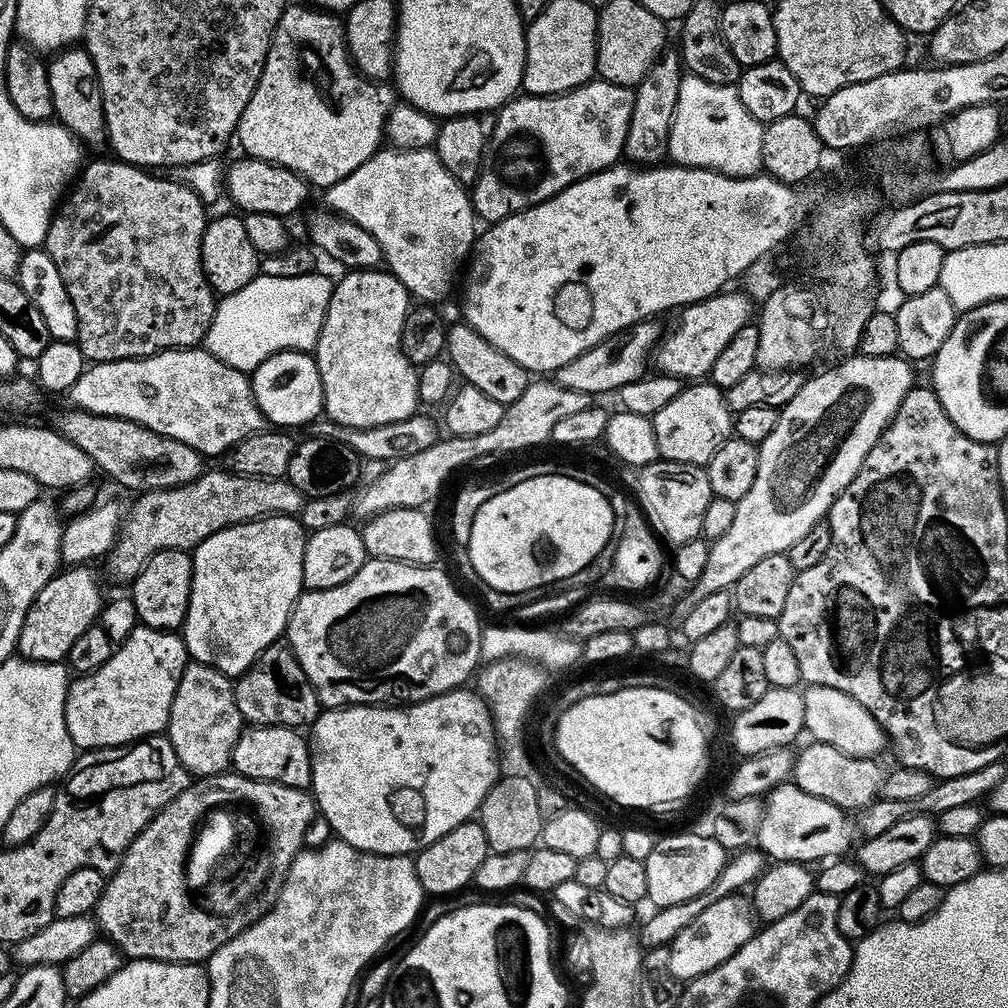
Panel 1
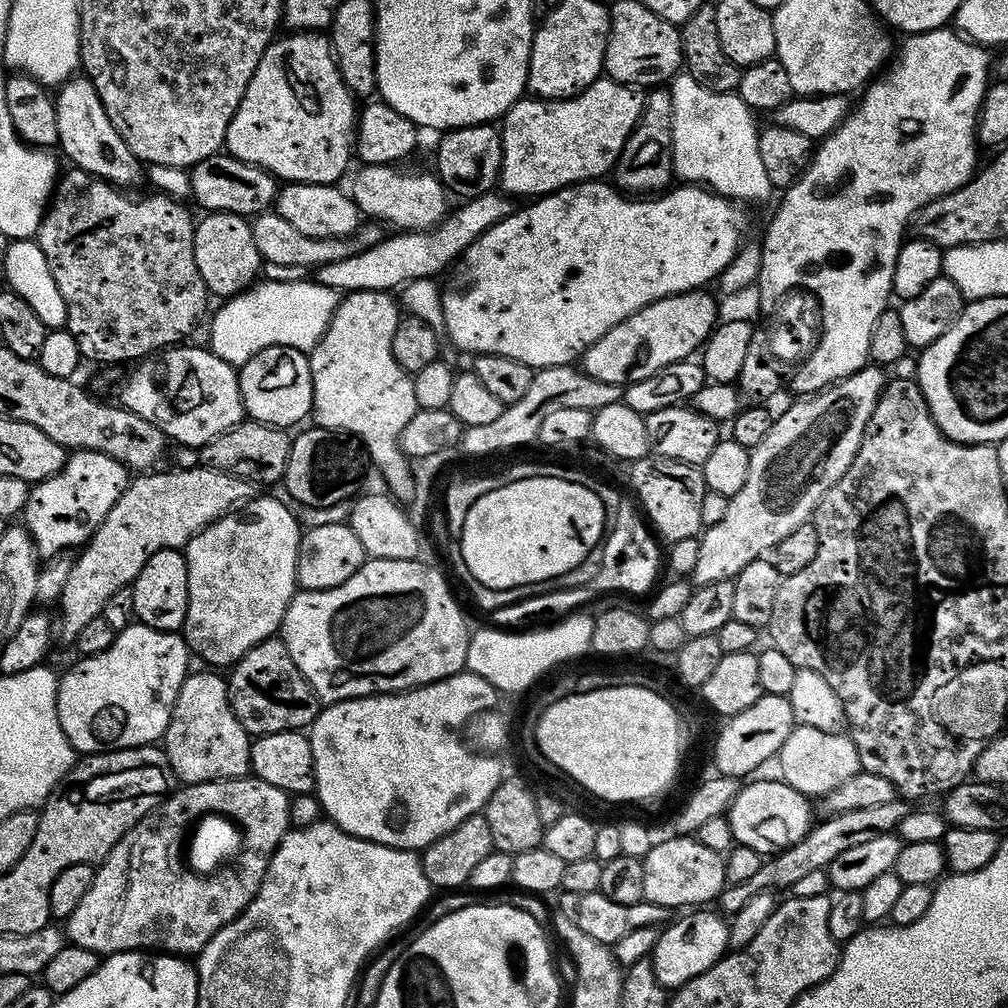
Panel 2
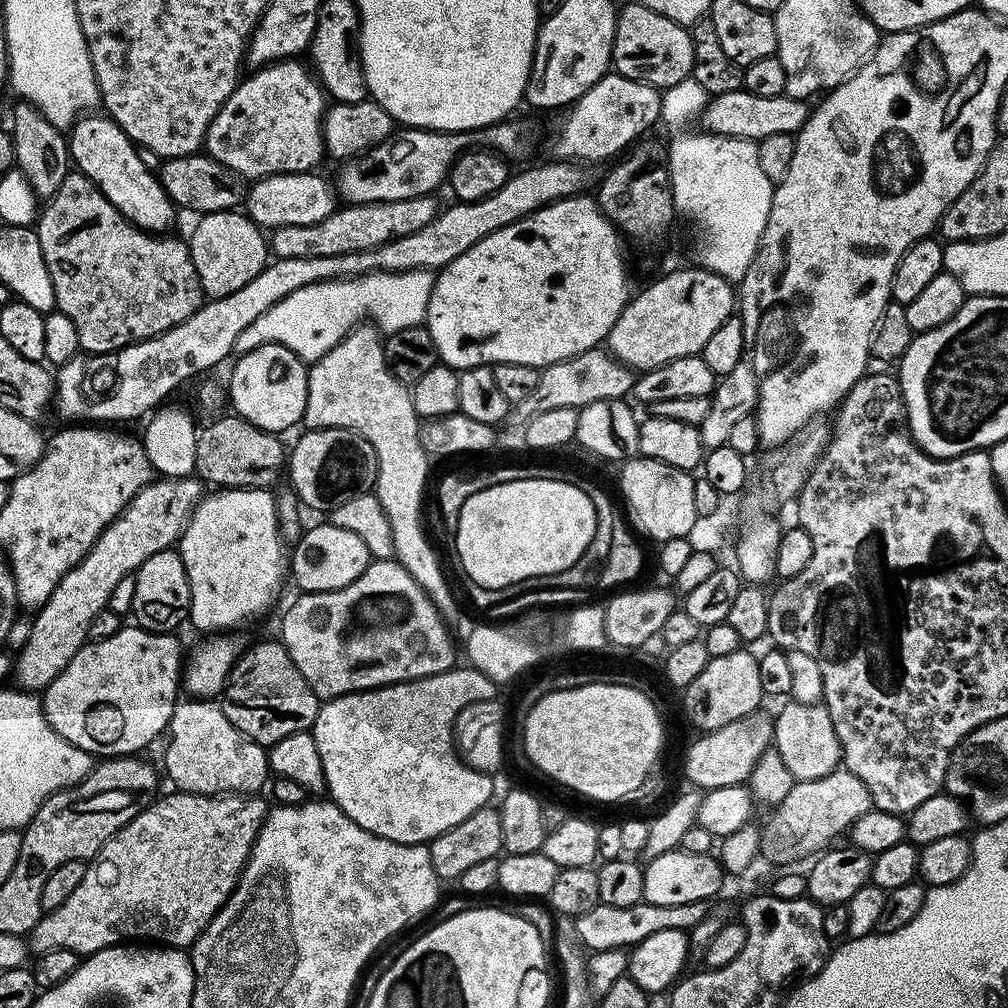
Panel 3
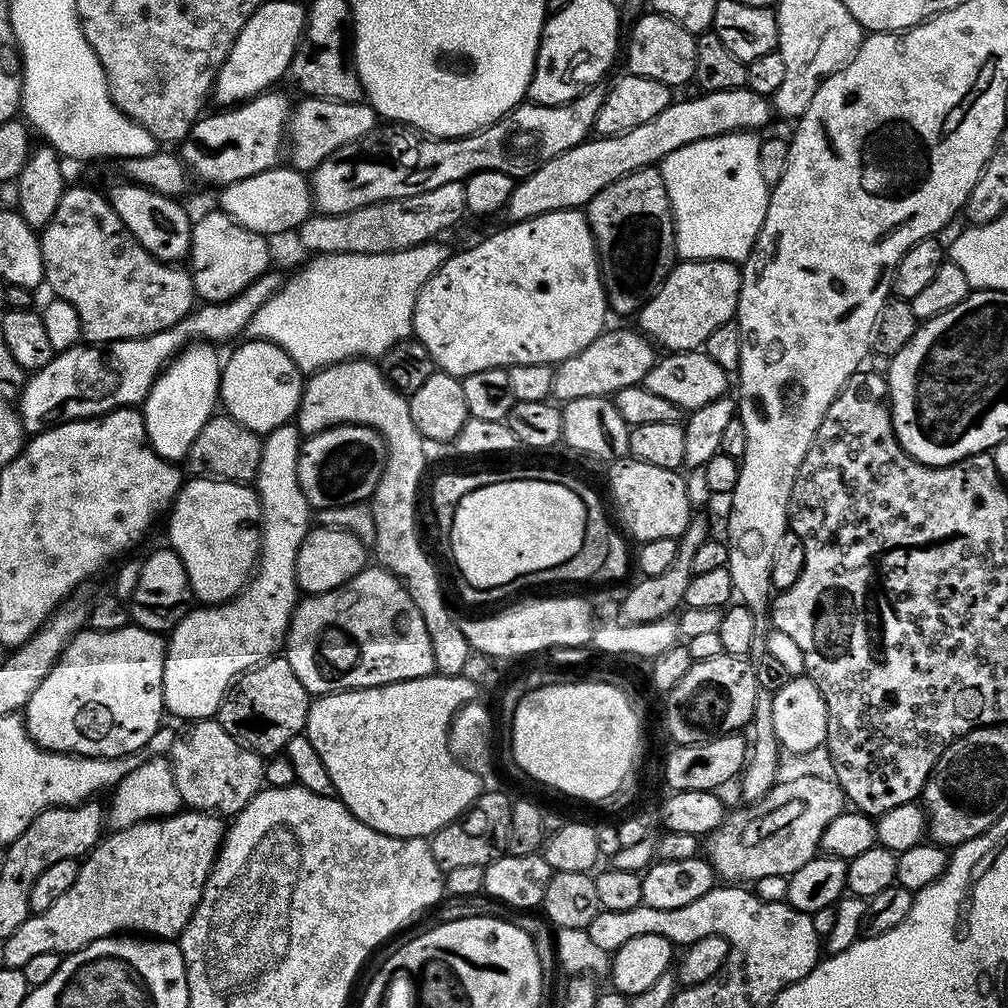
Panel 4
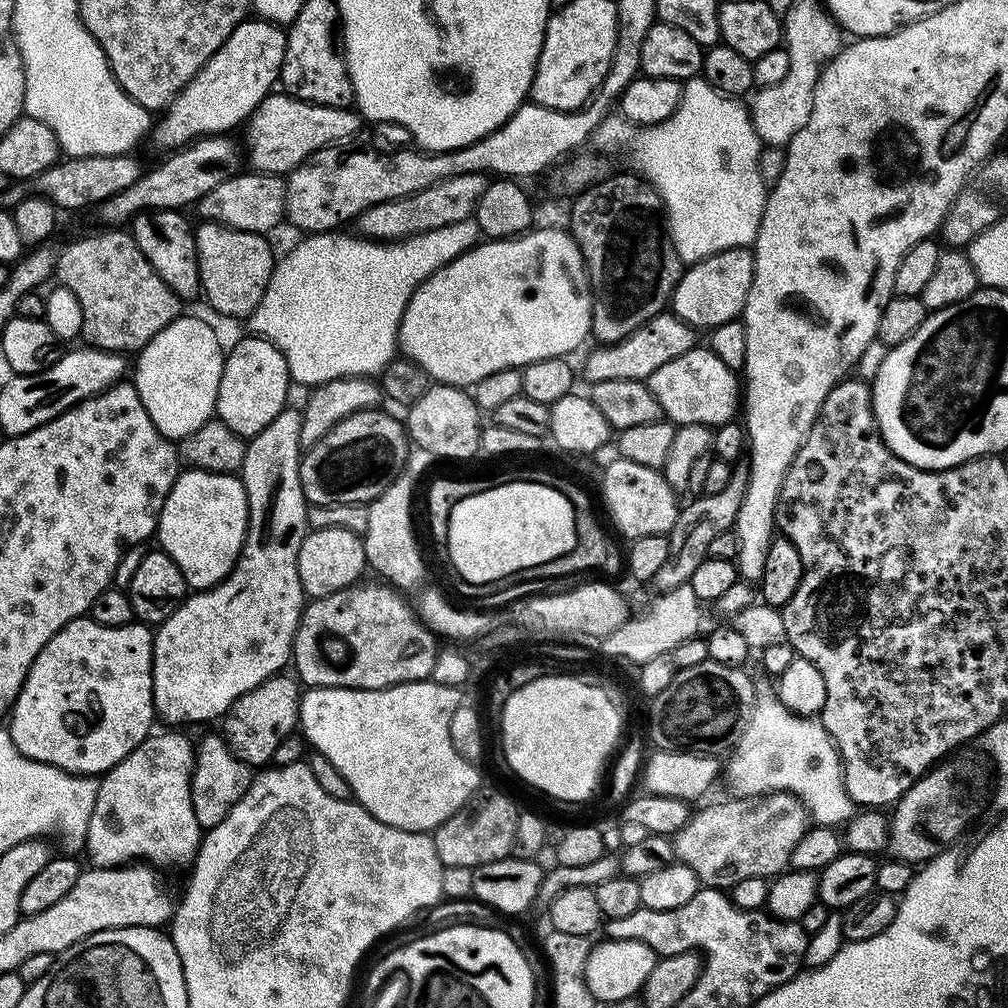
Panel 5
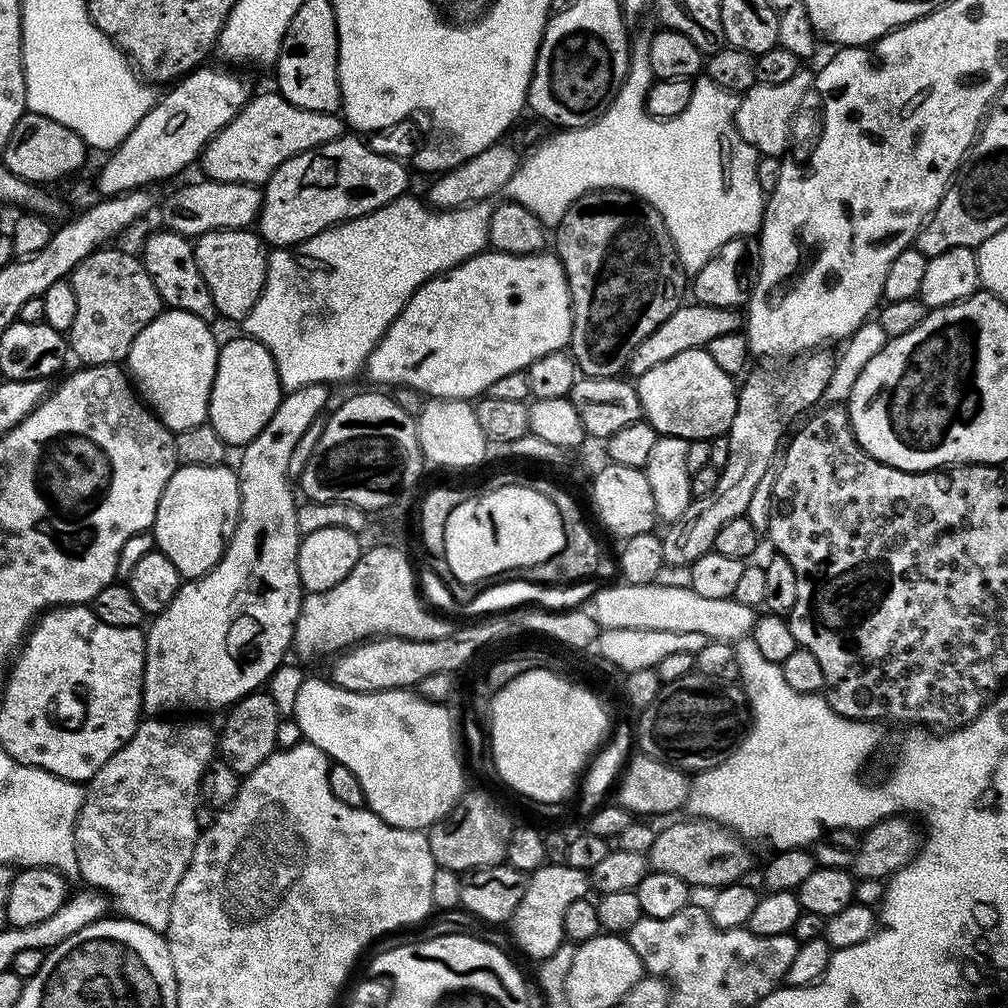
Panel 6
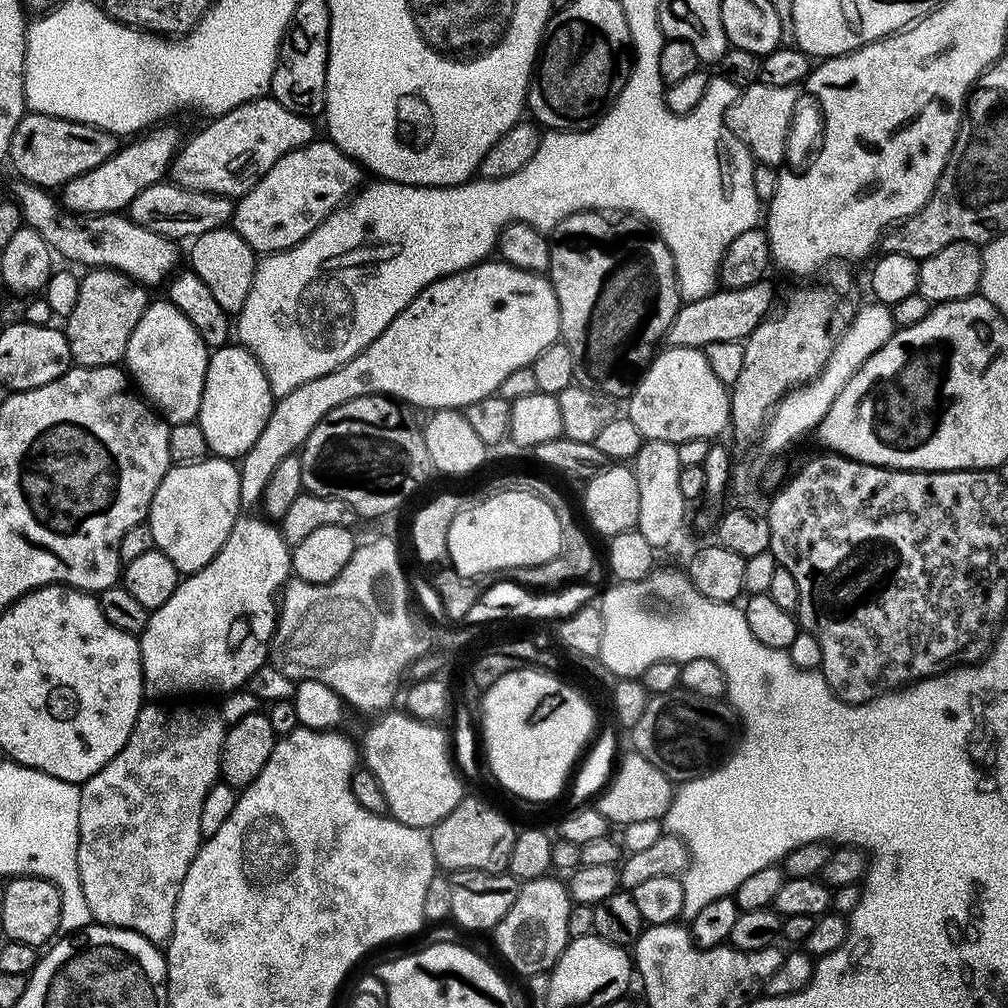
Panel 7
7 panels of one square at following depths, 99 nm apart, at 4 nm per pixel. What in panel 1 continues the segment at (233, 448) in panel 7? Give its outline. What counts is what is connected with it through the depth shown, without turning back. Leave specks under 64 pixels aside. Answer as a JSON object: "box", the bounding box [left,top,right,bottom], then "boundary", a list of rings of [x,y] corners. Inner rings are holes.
{"box":[250,352,324,430],"boundary":[[[275,352],[252,371],[250,387],[269,425],[284,430],[293,430],[299,424],[311,425],[324,411],[322,378],[318,374],[315,359],[306,352]]]}

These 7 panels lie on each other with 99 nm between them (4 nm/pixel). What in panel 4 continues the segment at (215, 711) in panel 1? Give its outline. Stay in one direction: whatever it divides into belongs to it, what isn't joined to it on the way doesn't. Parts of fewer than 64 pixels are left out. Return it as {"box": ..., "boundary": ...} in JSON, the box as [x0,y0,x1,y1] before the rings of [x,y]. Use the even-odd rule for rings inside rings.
{"box":[170,718,265,818],"boundary":[[[215,718],[197,720],[189,723],[185,728],[188,729],[177,735],[170,753],[172,773],[174,782],[178,786],[181,805],[194,812],[207,812],[221,818],[234,818],[248,805],[250,798],[254,798],[261,788],[265,787],[265,757],[234,742],[234,738],[230,738],[230,734],[226,734],[226,730],[222,730],[222,726]]]}

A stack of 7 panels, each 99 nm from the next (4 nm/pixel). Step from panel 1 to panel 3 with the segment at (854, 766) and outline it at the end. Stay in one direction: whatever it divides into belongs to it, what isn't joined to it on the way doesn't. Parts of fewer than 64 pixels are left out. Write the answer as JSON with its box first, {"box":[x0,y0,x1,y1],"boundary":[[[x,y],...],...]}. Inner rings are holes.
{"box":[774,703,841,781],"boundary":[[[823,703],[788,705],[774,716],[774,749],[795,781],[822,778],[835,772],[841,763],[840,743],[834,734],[834,722]]]}

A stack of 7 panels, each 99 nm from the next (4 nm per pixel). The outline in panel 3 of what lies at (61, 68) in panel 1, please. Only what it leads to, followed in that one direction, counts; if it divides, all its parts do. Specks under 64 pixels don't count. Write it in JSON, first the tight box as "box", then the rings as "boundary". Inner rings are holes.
{"box":[67,114,178,234],"boundary":[[[85,114],[70,129],[67,137],[71,163],[106,194],[106,198],[131,224],[153,234],[164,234],[176,220],[178,209],[166,190],[160,185],[160,177],[144,165],[137,145],[113,122],[107,114]]]}

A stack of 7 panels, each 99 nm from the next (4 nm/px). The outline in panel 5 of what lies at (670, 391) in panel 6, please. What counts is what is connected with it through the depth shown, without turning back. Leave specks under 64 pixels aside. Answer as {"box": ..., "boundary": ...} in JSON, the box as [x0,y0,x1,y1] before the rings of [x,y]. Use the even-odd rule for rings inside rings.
{"box":[646,346,742,426],"boundary":[[[707,346],[692,348],[686,354],[666,362],[666,366],[658,366],[658,370],[654,370],[654,374],[646,383],[654,394],[654,398],[658,398],[661,413],[677,426],[682,424],[706,424],[709,426],[727,424],[735,417],[732,416],[735,412],[737,415],[742,404],[742,384],[737,373],[732,372],[730,366],[725,366]]]}

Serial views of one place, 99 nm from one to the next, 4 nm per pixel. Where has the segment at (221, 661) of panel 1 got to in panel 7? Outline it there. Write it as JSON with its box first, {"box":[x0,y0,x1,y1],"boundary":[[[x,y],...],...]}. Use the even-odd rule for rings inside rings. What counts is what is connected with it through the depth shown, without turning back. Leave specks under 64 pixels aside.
{"box":[147,458,241,574],"boundary":[[[209,458],[197,464],[178,464],[169,468],[154,494],[152,504],[148,507],[147,524],[154,534],[156,547],[181,574],[191,574],[202,570],[222,550],[236,517],[241,515],[240,470],[231,459]]]}

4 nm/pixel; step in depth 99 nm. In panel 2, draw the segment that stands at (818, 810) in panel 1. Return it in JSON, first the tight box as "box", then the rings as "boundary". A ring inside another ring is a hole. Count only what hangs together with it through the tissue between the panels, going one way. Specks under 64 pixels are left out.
{"box":[726,779,814,856],"boundary":[[[775,779],[745,783],[726,813],[733,841],[761,856],[775,855],[782,849],[796,845],[805,838],[814,824],[809,797],[794,790],[783,779]]]}

